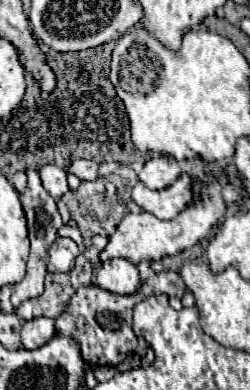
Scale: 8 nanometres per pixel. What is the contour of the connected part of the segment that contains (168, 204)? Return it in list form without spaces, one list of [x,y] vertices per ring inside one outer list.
[[[181,174],[173,184],[163,190],[149,190],[143,182],[137,182],[131,188],[131,198],[139,208],[155,214],[157,218],[171,220],[191,202],[189,176]]]

